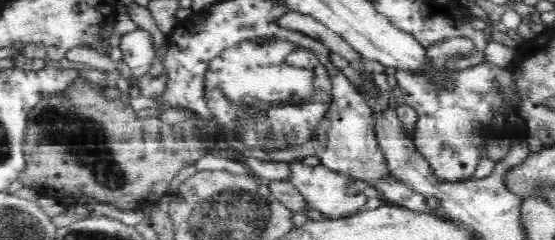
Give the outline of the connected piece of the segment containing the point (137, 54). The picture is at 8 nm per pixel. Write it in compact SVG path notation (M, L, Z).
M137 28L121 36L119 47L123 61L130 67L133 78L150 71L154 61L154 43L152 34L147 29Z

